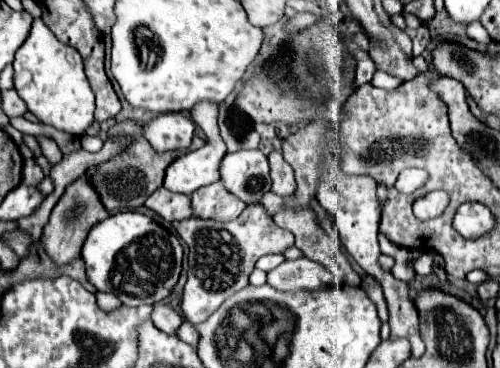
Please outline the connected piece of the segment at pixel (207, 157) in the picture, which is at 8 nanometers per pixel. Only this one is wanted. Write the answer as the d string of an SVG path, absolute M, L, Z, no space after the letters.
M198 105L196 109L192 109L192 119L200 127L204 127L204 131L206 131L206 145L200 147L200 149L196 149L196 151L180 155L178 159L174 159L168 165L166 179L164 179L164 187L166 189L190 195L196 189L200 189L204 185L210 185L210 183L214 183L214 181L220 179L220 163L222 163L222 159L224 159L224 155L228 151L226 151L224 139L220 137L220 131L218 131L218 125L216 125L216 117L218 117L218 107L216 105Z

